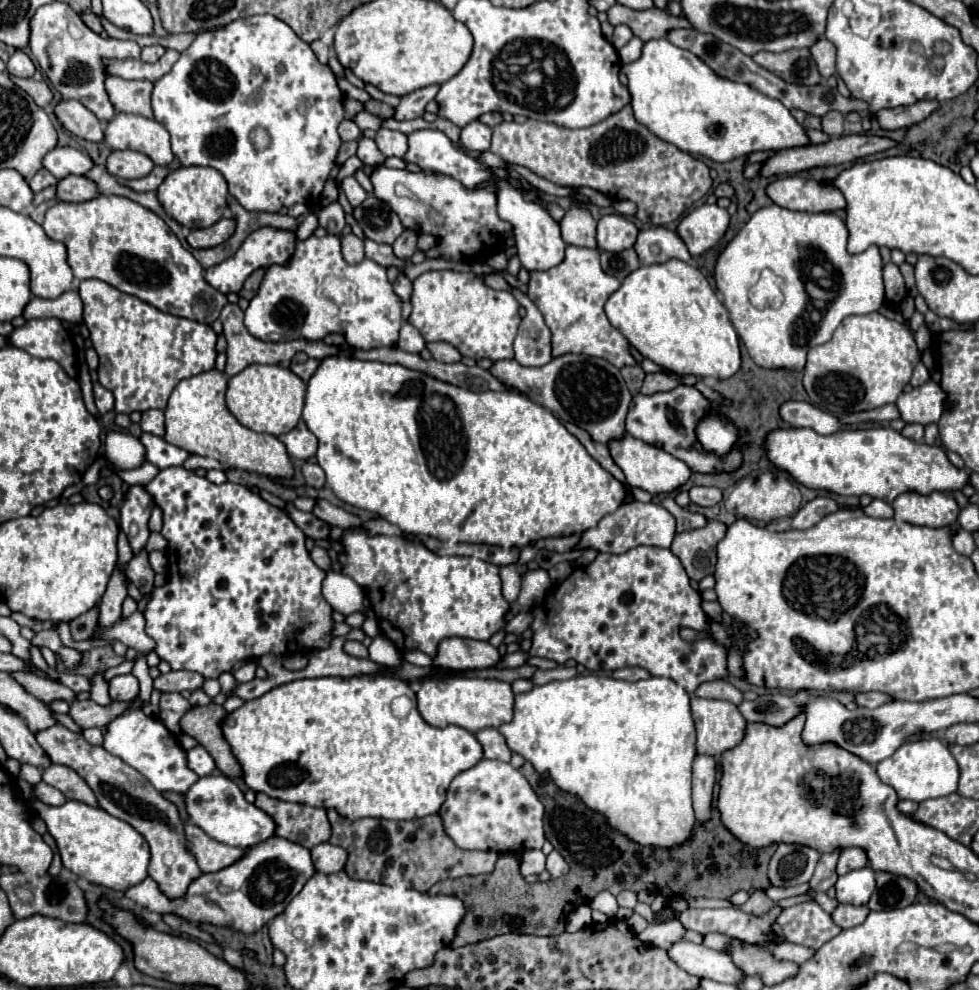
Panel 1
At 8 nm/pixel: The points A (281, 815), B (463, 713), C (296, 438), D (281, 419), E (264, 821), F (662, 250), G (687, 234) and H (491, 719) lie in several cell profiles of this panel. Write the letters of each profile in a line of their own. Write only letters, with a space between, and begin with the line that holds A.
A
B H
C
D
E
F
G

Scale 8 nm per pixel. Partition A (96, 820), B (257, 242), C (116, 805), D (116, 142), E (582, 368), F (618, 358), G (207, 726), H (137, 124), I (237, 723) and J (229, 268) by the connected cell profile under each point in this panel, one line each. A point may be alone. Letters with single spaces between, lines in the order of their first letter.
A
B J
C
D H
E
F
G
I

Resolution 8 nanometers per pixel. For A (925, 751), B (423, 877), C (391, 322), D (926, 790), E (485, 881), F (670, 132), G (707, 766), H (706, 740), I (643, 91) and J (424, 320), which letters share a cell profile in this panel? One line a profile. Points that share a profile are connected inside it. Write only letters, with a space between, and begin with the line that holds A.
A D
B
C
E
F I
G
H
J

